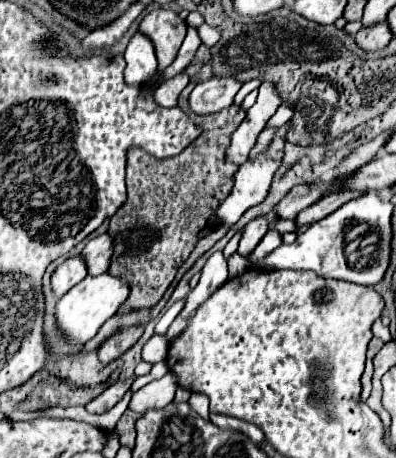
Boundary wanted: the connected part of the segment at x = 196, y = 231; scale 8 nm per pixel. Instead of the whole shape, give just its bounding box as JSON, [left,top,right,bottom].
[109,81,247,313]

